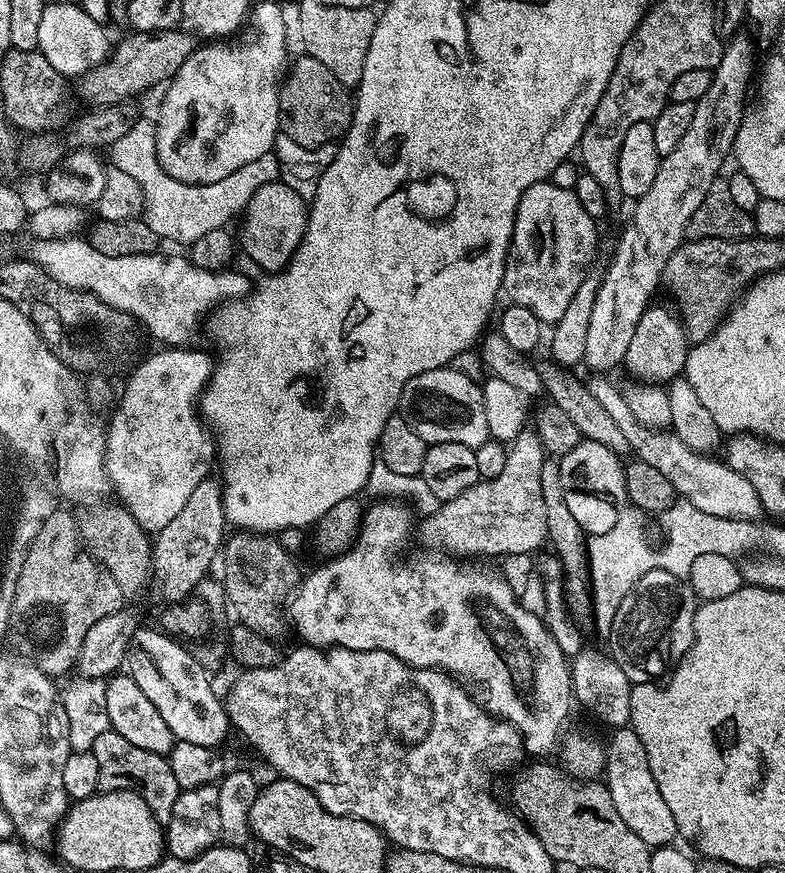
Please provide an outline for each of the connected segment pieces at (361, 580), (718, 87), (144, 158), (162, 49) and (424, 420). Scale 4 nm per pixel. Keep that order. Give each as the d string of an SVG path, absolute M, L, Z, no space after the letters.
M380 498L377 504L372 504L363 509L363 520L360 521L359 531L352 540L350 547L333 555L329 564L320 564L304 581L301 579L295 585L294 595L287 601L286 616L290 621L290 628L301 636L303 643L309 648L327 650L330 648L349 648L350 650L382 650L394 654L402 662L406 662L411 668L434 668L443 670L449 676L463 682L474 693L480 708L493 718L505 720L518 730L518 734L524 740L524 751L532 758L548 758L552 751L558 748L558 741L561 739L560 731L564 728L564 723L568 720L568 715L574 709L574 697L572 695L572 669L569 657L565 656L559 649L558 642L554 640L549 632L548 625L541 617L530 613L523 608L518 599L517 593L512 592L512 588L496 572L491 572L488 568L483 568L480 564L459 564L457 557L452 554L437 554L432 550L421 551L421 556L413 558L409 564L403 564L396 560L396 551L408 540L408 535L413 535L414 520L408 513L408 508L404 504L399 504L396 498Z
M736 36L723 45L720 61L708 81L706 94L696 101L690 126L674 150L663 153L658 174L650 182L650 190L635 201L636 209L628 225L616 240L612 261L600 276L590 326L586 326L586 354L583 363L593 368L593 373L604 374L607 368L619 365L624 359L626 346L638 326L638 318L648 307L652 291L660 288L663 268L667 259L686 240L688 222L694 210L704 200L720 172L720 163L729 159L736 143L736 132L742 123L742 102L748 86L752 64L752 46L744 36Z
M133 119L117 141L110 147L111 167L122 170L122 174L130 174L134 182L138 182L140 193L144 199L142 219L154 230L161 241L173 240L176 244L190 246L202 234L210 230L218 230L231 225L232 216L239 217L245 207L262 186L280 179L275 151L262 154L255 162L234 170L234 174L226 174L226 178L218 178L213 184L187 184L178 182L178 178L170 178L166 170L156 161L156 129L153 121Z
M183 30L171 32L136 32L120 45L111 49L108 58L96 68L79 77L80 96L88 106L120 106L135 92L142 92L146 86L163 85L186 62L192 52L194 40Z
M445 366L426 370L404 383L398 401L398 414L422 438L425 445L442 442L458 442L473 450L489 441L486 415L483 410L483 392L479 383L475 384L456 366Z

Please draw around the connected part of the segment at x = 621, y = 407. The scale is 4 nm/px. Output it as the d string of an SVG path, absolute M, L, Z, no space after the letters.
M594 376L587 390L609 413L617 427L624 433L631 451L637 459L649 463L654 470L659 470L670 482L673 491L692 506L717 518L759 521L763 508L757 491L750 480L719 459L711 455L690 450L677 435L669 429L653 429L637 421L626 405L624 393L608 380L606 376Z

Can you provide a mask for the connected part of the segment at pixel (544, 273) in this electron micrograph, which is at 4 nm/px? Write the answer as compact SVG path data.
M541 182L530 186L522 194L522 198L516 207L516 217L512 227L512 241L508 243L508 257L504 259L504 283L503 291L508 292L508 300L513 304L521 304L527 310L533 312L545 325L555 324L558 318L570 306L570 298L574 298L576 291L572 290L570 276L554 276L564 282L554 284L554 278L550 276L550 264L552 258L558 264L560 254L564 248L564 242L574 246L574 256L578 254L580 244L595 245L598 240L598 232L588 232L588 222L593 217L586 214L586 210L578 202L578 198L572 200L576 195L571 187L563 188L560 184L553 182Z

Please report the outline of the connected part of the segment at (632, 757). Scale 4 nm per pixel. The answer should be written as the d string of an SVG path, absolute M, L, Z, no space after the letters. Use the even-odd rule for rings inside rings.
M630 726L617 728L611 733L608 748L602 752L603 779L610 790L610 798L614 798L614 810L618 810L622 822L642 838L651 849L671 845L677 839L674 814L670 814L670 806L666 806L666 798L658 794L658 782L654 782L654 774L650 774L650 762L646 758L646 746L642 746L642 738Z

